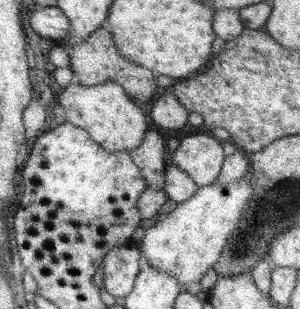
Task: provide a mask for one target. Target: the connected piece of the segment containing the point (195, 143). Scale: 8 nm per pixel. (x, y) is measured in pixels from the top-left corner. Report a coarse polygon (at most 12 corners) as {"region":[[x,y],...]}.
{"region":[[207,134],[180,139],[169,161],[199,187],[217,181],[224,142]]}

